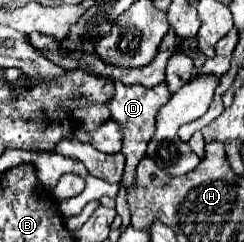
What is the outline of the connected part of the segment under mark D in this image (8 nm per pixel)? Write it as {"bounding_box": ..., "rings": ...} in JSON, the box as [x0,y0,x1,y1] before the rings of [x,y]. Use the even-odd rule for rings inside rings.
{"bounding_box":[107,81,171,189],"rings":[[[115,81],[115,93],[113,93],[113,99],[109,99],[107,107],[111,109],[111,121],[115,121],[119,125],[121,135],[123,135],[121,153],[125,156],[126,166],[122,182],[126,189],[133,185],[136,167],[139,161],[146,156],[147,143],[149,143],[149,139],[153,137],[153,131],[155,131],[157,109],[169,101],[169,95],[171,93],[167,91],[165,83],[161,83],[153,89],[145,89],[141,85],[123,85],[121,81]]]}

